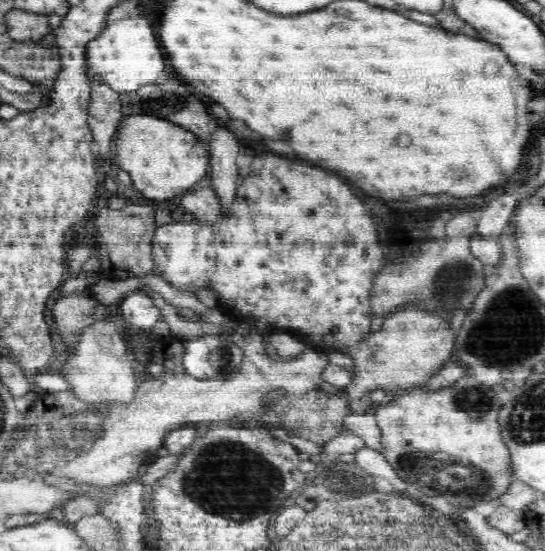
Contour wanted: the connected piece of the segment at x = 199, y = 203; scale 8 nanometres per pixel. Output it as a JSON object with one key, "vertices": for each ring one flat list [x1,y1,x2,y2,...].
{"vertices":[[213,186,203,187,194,193,183,194,182,206,192,214,195,220,205,222,210,226,218,220,222,212]]}

